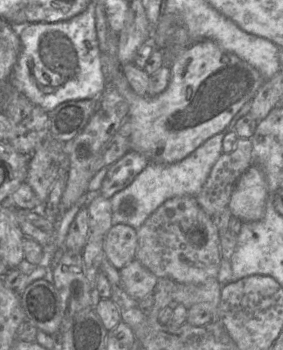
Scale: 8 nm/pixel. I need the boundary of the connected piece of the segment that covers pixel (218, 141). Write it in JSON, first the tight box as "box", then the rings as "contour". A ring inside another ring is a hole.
{"box":[109,100,251,229],"contour":[[[251,100],[246,102],[223,131],[207,139],[181,161],[171,164],[149,162],[127,187],[116,192],[109,199],[112,223],[126,224],[138,229],[166,200],[180,195],[195,196],[206,182],[213,165],[223,153],[223,138],[229,131],[234,130],[235,124],[242,116],[249,113],[251,104]]]}

